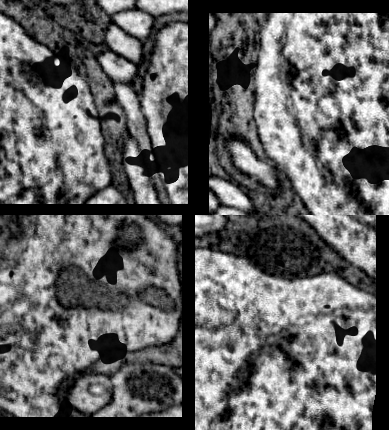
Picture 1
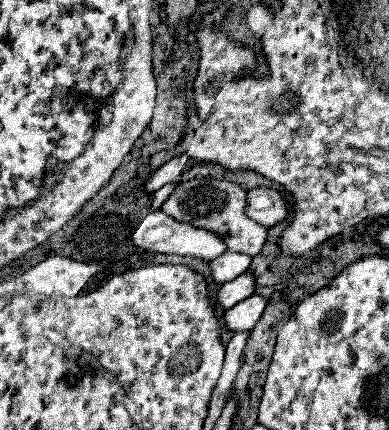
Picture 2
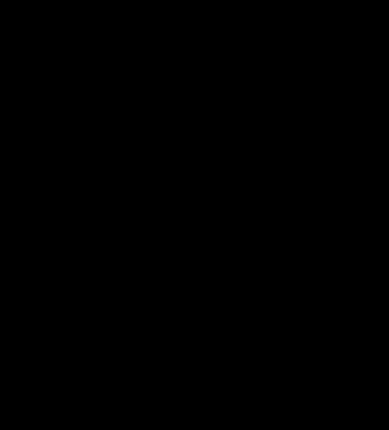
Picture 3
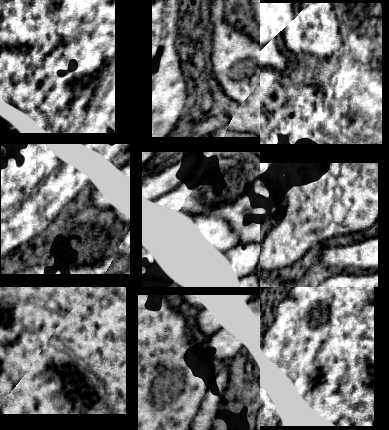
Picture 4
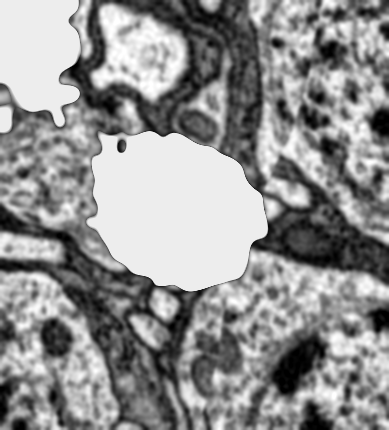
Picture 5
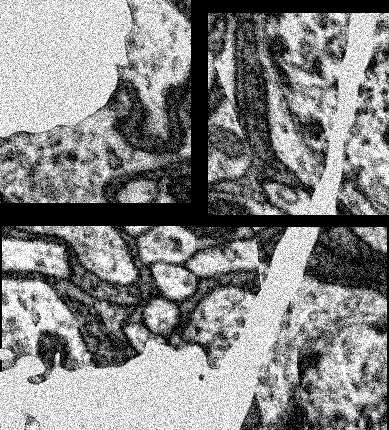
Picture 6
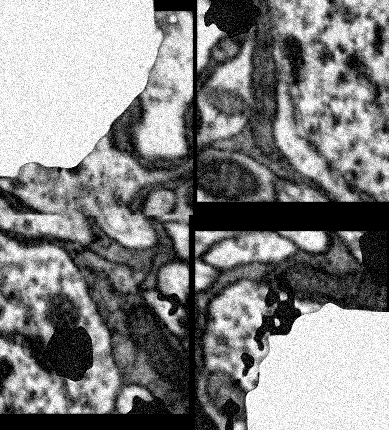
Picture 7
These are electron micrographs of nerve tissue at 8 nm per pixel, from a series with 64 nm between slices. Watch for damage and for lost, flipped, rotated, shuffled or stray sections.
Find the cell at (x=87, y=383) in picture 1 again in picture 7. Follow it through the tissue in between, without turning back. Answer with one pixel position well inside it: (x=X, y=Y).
(x=159, y=205)

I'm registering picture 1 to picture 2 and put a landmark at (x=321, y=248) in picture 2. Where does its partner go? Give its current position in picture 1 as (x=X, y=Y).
(x=49, y=6)

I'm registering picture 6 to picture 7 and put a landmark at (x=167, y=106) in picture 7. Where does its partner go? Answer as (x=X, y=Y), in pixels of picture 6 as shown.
(x=160, y=98)

